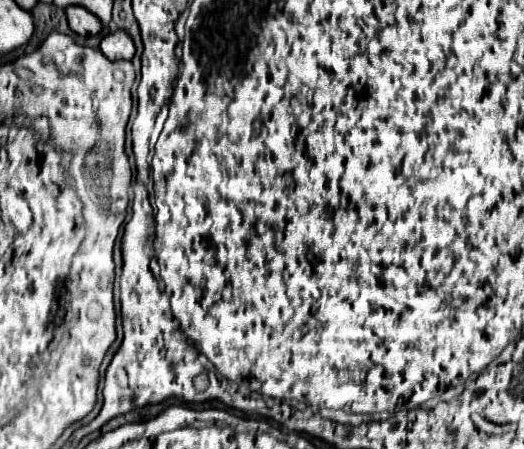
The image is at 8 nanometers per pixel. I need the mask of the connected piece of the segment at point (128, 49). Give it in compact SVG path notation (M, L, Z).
M116 31L110 33L102 39L100 43L100 51L110 59L110 61L130 61L134 57L134 43L130 39L130 35L126 31Z

